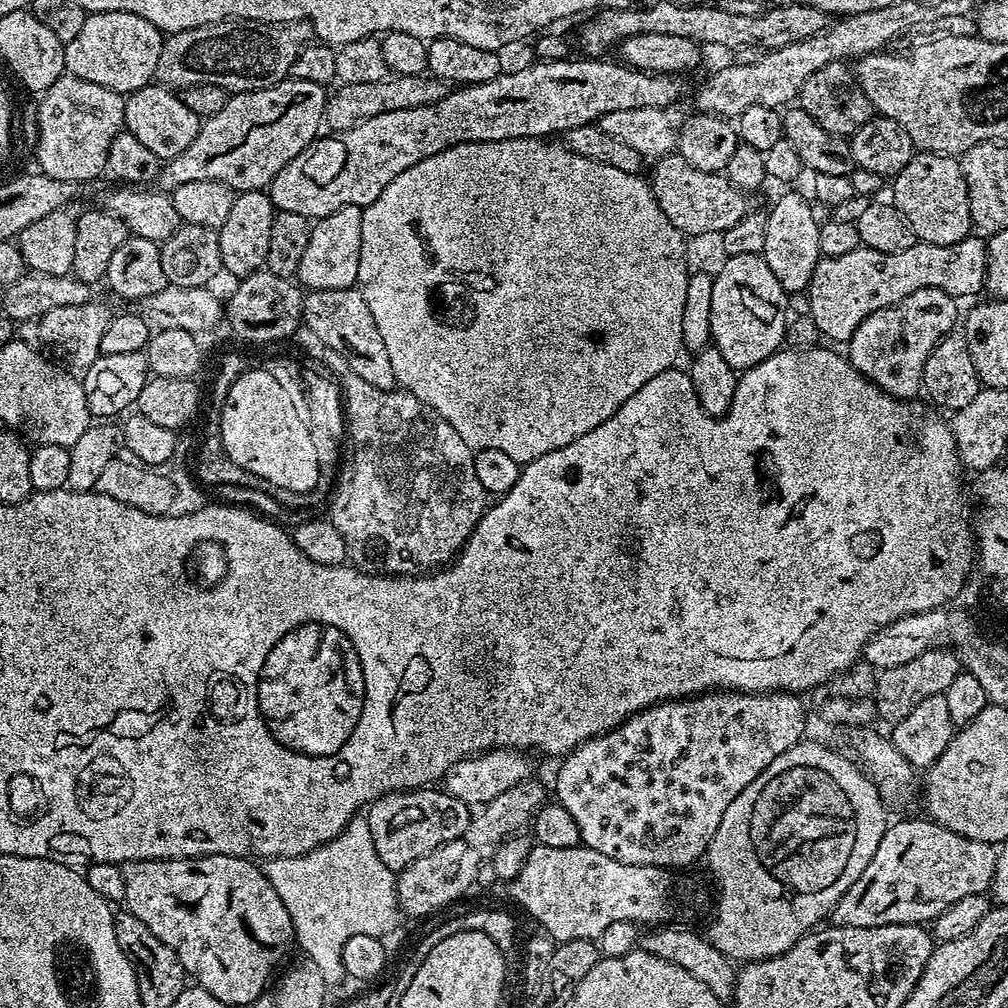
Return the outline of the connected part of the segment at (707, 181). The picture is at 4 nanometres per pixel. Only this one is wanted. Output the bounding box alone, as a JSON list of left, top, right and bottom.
[650,154,750,237]

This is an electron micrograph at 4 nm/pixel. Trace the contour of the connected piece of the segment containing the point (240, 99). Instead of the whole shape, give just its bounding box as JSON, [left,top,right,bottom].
[155,78,325,194]

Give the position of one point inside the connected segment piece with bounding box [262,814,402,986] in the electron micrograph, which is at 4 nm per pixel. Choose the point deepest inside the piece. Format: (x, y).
(340, 889)

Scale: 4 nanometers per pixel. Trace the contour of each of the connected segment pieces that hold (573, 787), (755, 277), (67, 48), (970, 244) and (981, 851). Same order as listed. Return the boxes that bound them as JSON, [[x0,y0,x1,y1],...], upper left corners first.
[[555,690,808,870],[710,255,789,373],[64,12,165,94],[806,234,988,341],[830,818,997,928]]

